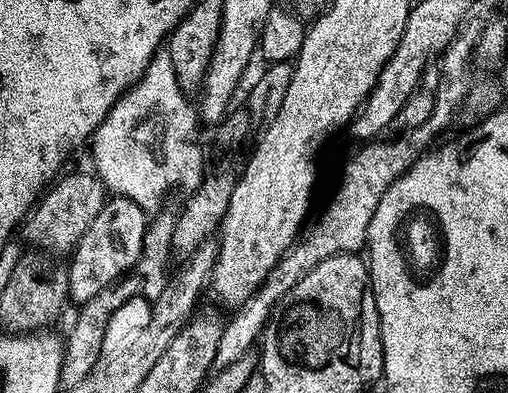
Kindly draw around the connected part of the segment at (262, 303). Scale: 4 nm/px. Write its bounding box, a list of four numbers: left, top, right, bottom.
[215,31,474,369]

